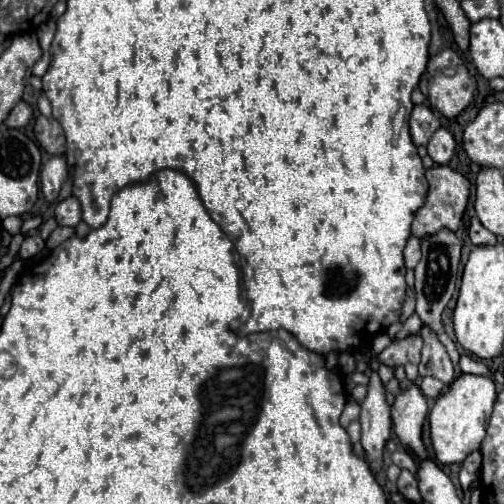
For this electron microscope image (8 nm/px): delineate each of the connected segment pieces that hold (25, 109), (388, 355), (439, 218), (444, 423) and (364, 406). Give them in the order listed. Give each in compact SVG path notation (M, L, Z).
M19 101L13 107L13 111L9 113L5 125L7 127L25 127L31 121L31 117L33 117L33 107L29 103L25 103L25 101Z
M411 333L405 339L393 341L379 357L379 362L387 363L389 366L403 366L405 375L409 381L417 379L417 365L421 359L421 347L423 347L423 339L417 333Z
M433 165L431 169L425 171L425 177L429 183L429 193L425 197L425 205L421 205L421 209L417 209L417 213L415 213L413 235L421 239L423 235L433 235L443 227L457 231L463 211L467 207L467 199L469 199L469 181L447 165Z
M461 373L455 377L453 385L441 393L429 413L429 427L431 427L431 441L435 449L435 457L439 463L461 463L471 451L481 447L485 437L487 413L492 413L495 403L495 383L485 375L469 375Z
M377 373L369 377L369 391L361 401L361 443L373 471L381 469L381 455L391 435L391 413L385 401L385 387Z

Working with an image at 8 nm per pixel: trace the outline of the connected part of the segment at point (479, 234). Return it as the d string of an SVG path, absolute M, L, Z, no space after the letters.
M477 217L471 219L469 237L471 237L473 245L493 245L493 243L497 243L497 237L495 237L491 231L487 231Z

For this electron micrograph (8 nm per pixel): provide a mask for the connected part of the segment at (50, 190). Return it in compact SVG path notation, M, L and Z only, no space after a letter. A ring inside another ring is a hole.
M51 157L41 169L41 191L49 203L57 199L59 189L65 179L67 179L65 157Z

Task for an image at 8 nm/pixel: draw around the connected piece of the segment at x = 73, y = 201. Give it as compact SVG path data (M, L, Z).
M67 197L63 201L57 203L55 207L55 219L59 225L65 225L65 227L75 227L79 221L81 221L81 207L79 207L79 201L77 197Z

